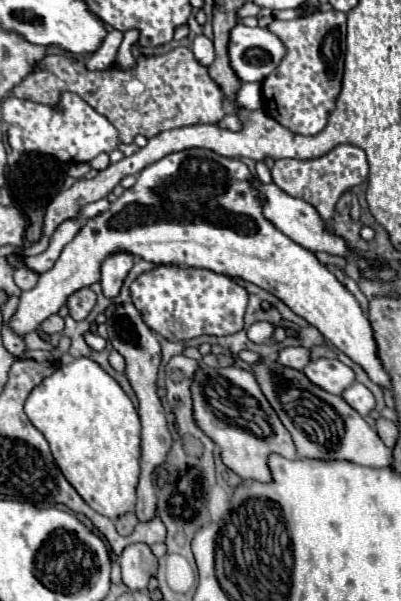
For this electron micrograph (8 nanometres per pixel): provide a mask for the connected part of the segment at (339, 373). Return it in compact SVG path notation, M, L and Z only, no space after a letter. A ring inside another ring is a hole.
M338 359L310 361L304 367L304 373L308 375L308 379L314 385L322 387L328 393L336 393L336 395L340 395L344 389L348 389L356 381L354 371L348 365L344 365L342 361L338 361Z

